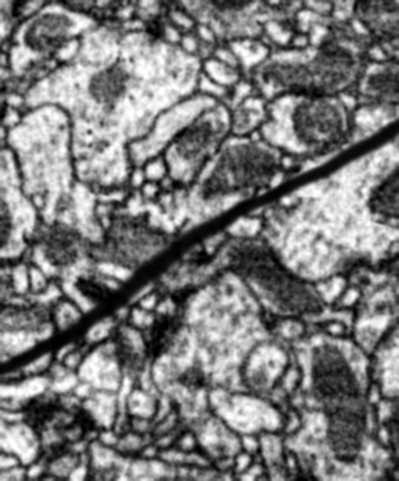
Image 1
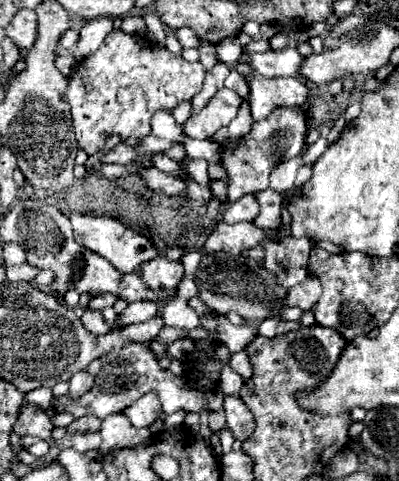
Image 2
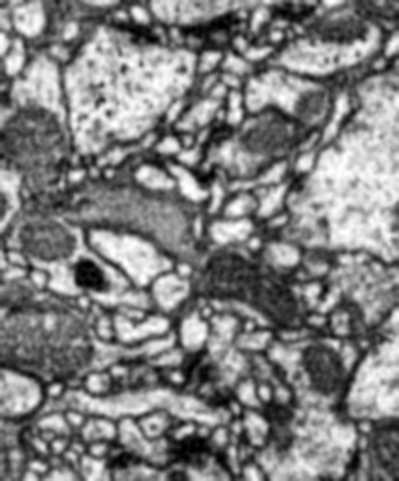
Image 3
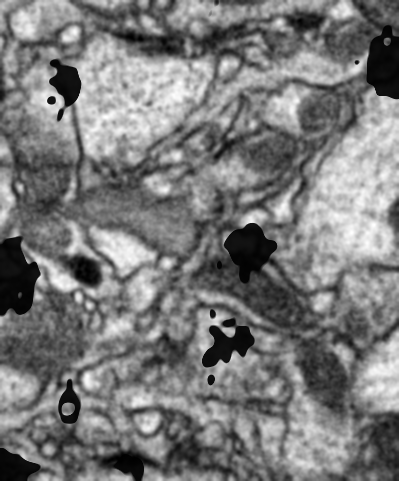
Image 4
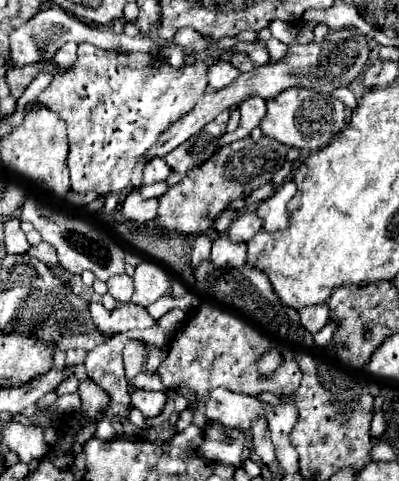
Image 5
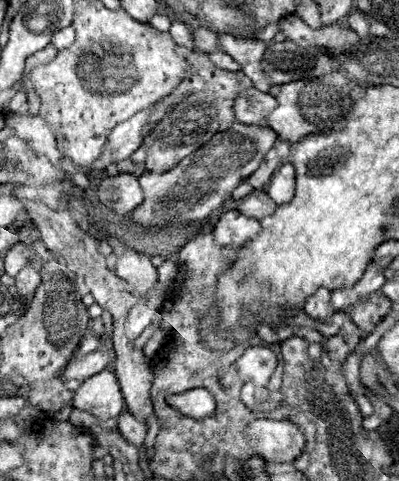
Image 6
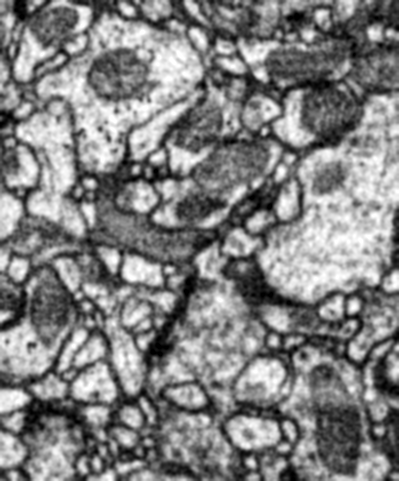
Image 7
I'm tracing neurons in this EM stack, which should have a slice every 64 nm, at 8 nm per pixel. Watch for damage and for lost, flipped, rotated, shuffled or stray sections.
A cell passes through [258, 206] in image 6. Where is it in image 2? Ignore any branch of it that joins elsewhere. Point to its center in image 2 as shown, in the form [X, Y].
[247, 209]

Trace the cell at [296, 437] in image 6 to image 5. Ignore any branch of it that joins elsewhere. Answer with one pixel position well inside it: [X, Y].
[235, 411]

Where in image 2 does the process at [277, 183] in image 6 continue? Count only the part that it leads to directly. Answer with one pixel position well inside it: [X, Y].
[271, 203]

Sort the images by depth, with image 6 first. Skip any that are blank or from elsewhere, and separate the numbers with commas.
6, 7, 1, 5, 4, 3, 2

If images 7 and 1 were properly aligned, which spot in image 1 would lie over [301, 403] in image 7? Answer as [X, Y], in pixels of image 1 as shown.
[308, 394]

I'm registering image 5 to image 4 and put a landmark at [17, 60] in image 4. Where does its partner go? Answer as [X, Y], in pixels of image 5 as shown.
[15, 80]

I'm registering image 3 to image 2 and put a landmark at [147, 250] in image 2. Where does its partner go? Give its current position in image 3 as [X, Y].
[164, 261]

